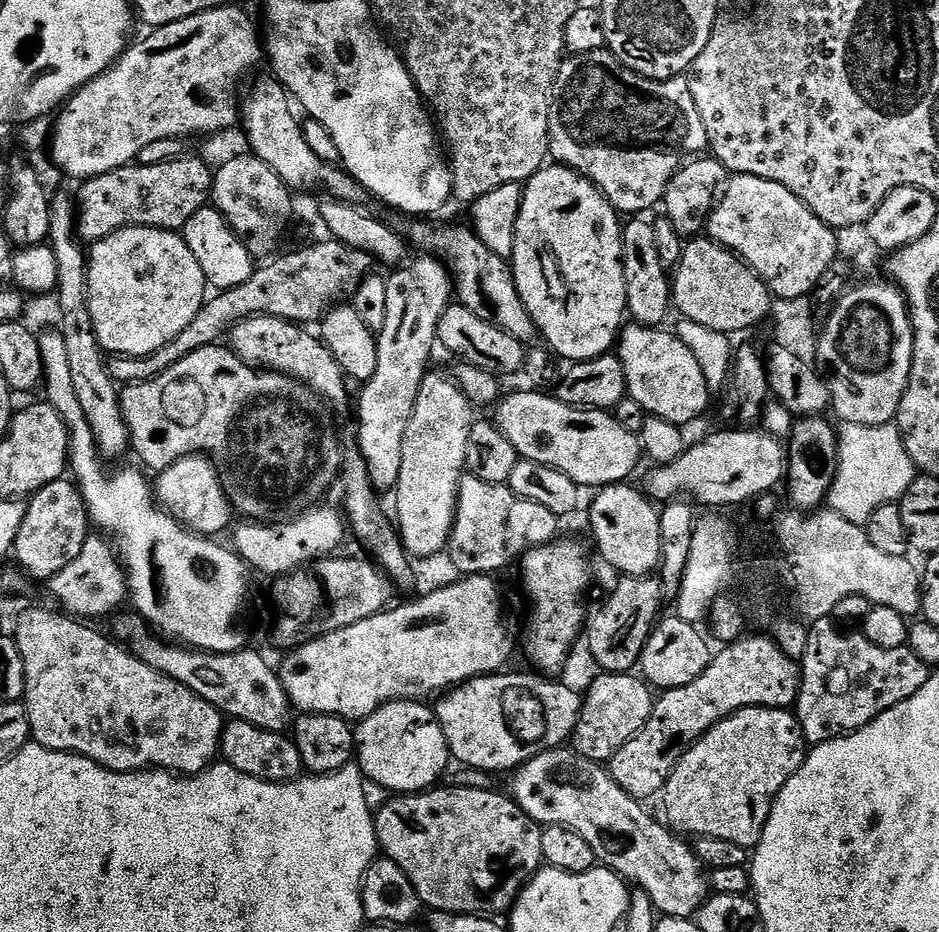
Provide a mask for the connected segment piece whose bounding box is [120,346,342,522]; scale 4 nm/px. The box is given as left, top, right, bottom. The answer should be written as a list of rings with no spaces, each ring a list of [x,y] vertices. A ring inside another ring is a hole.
[[[220,347],[198,350],[158,378],[123,389],[120,405],[128,423],[131,451],[140,455],[139,463],[145,469],[155,470],[169,468],[183,456],[224,456],[232,444],[236,423],[248,416],[244,460],[222,476],[233,509],[249,521],[268,522],[279,517],[276,515],[299,496],[319,501],[316,499],[337,483],[342,444],[336,441],[335,430],[328,424],[319,424],[308,409],[309,389],[290,376],[252,368],[238,359],[231,347]],[[256,484],[260,488],[280,488],[280,496],[267,496],[264,492],[252,496]]]

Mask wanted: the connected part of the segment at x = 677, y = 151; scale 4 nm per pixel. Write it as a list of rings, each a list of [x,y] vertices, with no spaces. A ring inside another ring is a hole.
[[[604,48],[577,56],[569,55],[561,63],[560,71],[556,74],[556,87],[552,90],[550,130],[548,131],[548,150],[551,159],[557,165],[573,168],[588,179],[612,203],[612,207],[616,209],[617,213],[644,214],[647,208],[652,208],[655,204],[657,207],[664,199],[664,192],[668,189],[670,178],[674,178],[680,165],[685,163],[686,158],[699,157],[707,148],[706,126],[702,126],[702,118],[698,118],[698,106],[694,106],[694,98],[690,94],[690,86],[684,76],[675,76],[669,80],[647,80],[644,76],[634,74],[634,70],[622,66],[622,62],[618,62],[618,58],[614,58],[614,54]]]

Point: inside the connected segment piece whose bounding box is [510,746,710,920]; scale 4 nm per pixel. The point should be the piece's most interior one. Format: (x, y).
(560, 787)

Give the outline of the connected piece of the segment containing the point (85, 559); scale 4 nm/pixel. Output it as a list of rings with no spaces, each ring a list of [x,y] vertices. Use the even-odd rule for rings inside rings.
[[[92,534],[82,546],[82,554],[66,566],[50,581],[52,596],[59,607],[73,618],[83,618],[92,622],[95,616],[111,617],[120,603],[128,596],[126,573],[114,551],[113,545],[103,535]],[[112,612],[112,613],[111,613]],[[85,616],[85,617],[84,617]]]

